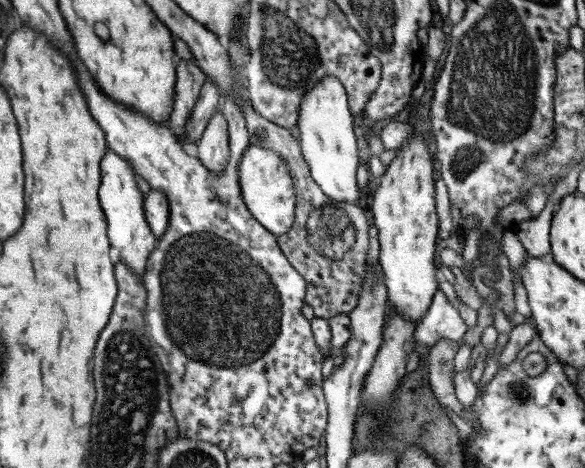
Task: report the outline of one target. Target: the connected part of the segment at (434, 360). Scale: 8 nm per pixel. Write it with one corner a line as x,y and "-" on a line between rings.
440,338
429,346
427,357
428,383
432,393
441,405
450,408
457,416
464,418
464,409
453,393
453,356
457,350
455,340

